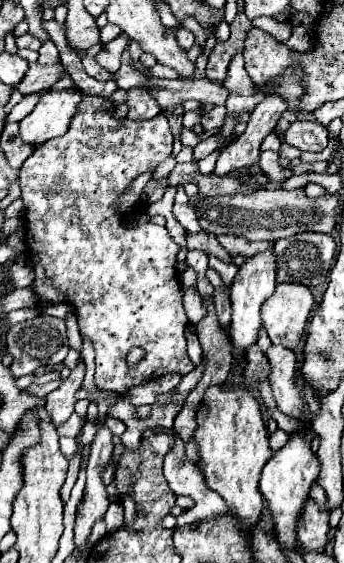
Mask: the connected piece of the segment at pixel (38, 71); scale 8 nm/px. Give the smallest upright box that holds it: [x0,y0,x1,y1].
[16,62,68,94]

